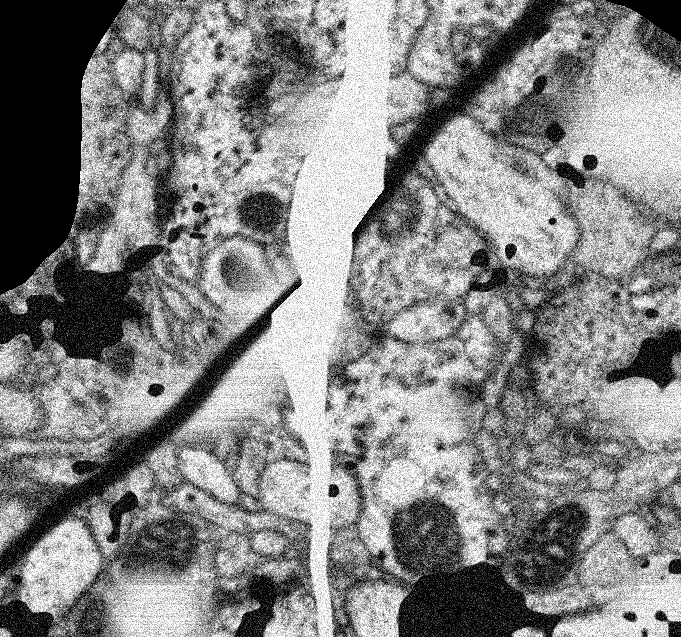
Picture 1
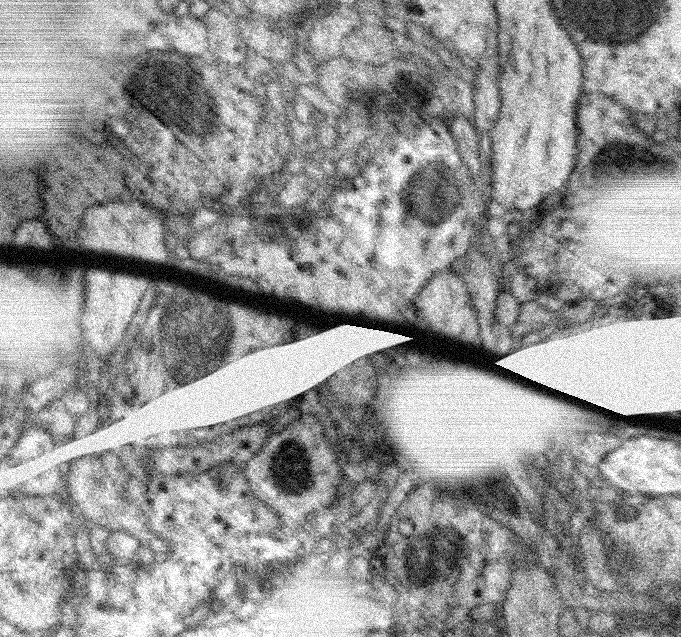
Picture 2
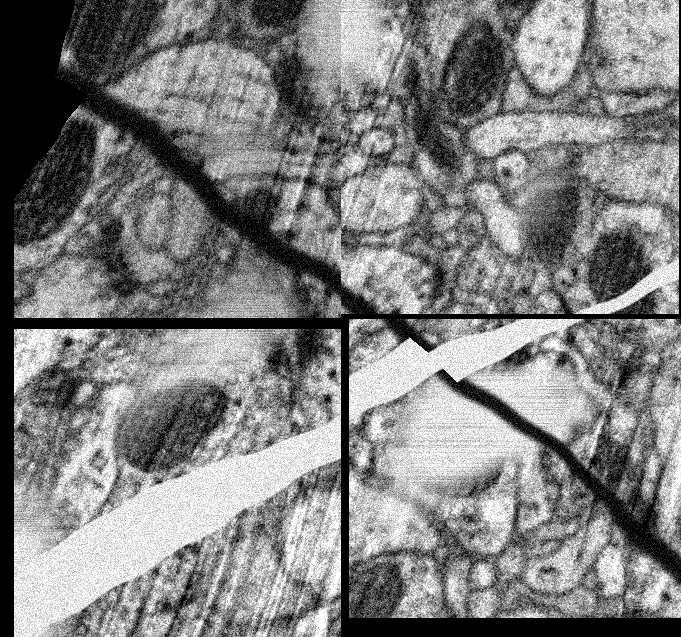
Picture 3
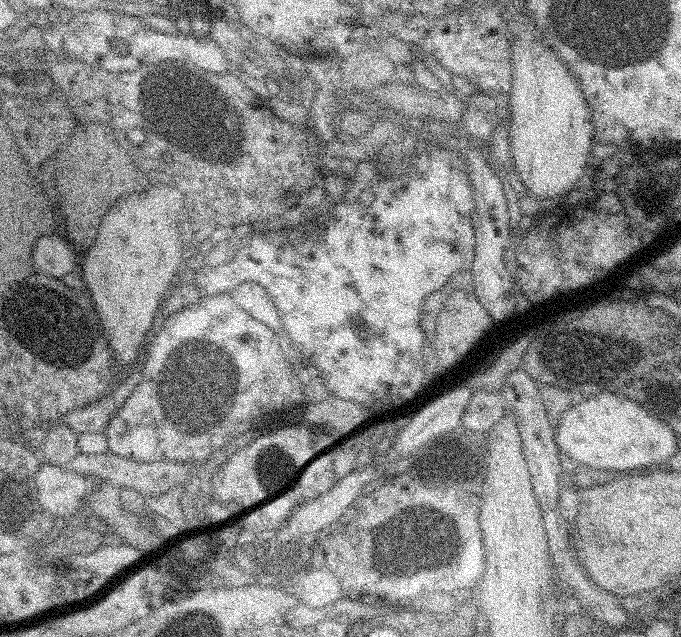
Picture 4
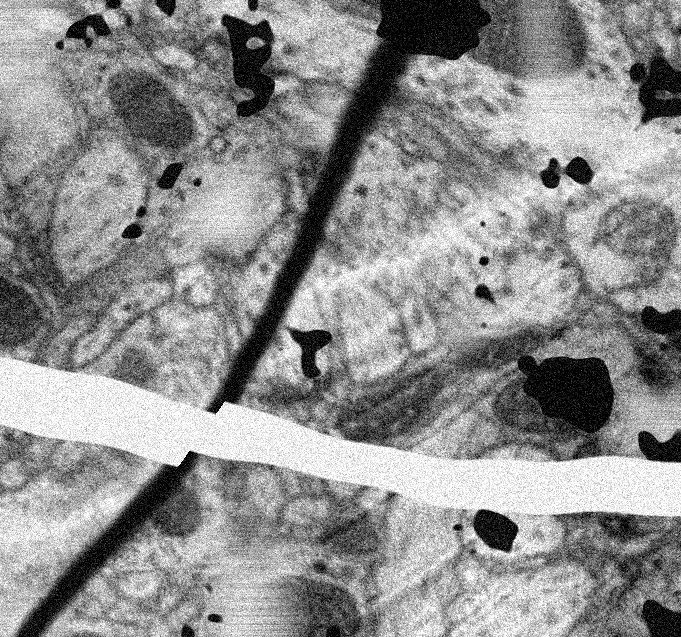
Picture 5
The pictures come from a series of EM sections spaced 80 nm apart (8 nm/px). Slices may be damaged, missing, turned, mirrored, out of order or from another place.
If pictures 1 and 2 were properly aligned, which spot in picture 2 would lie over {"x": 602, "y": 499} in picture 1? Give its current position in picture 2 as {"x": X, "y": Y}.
{"x": 319, "y": 69}

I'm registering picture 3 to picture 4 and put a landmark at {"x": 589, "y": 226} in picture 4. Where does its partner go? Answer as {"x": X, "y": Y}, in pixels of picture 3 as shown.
{"x": 304, "y": 59}

